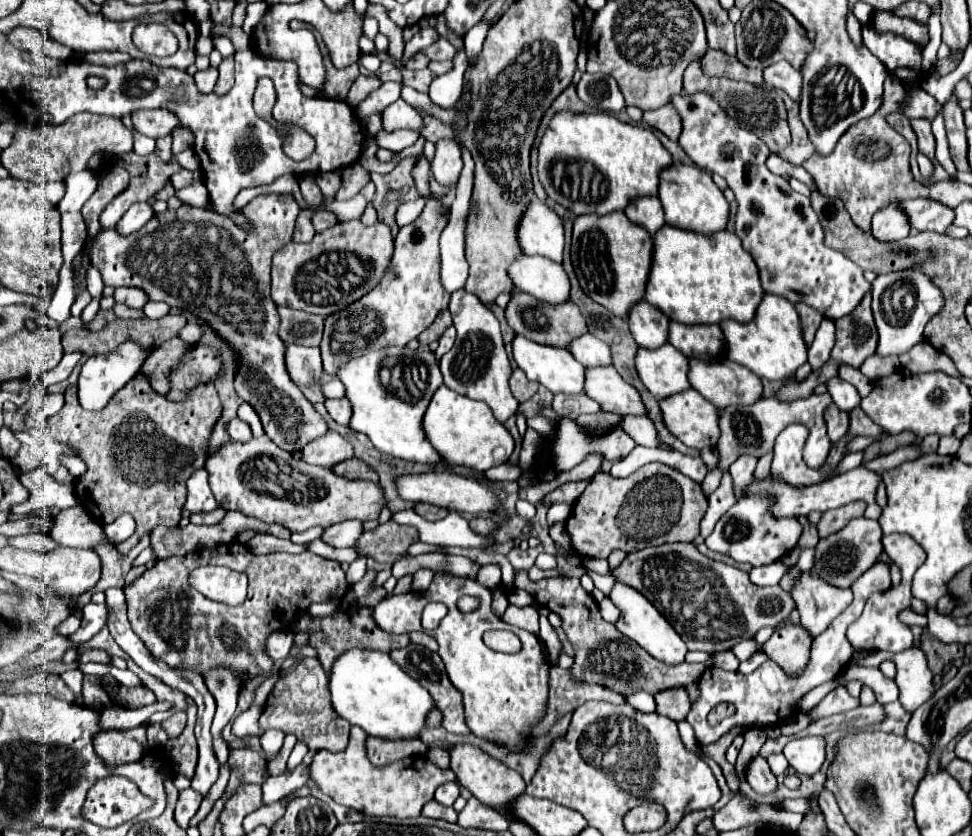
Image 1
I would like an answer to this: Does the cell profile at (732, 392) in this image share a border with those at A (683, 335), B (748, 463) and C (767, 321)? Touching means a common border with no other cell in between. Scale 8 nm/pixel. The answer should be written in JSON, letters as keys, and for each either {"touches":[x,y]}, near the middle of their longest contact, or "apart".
{"A":{"touches":[704,360]},"B":"apart","C":{"touches":[742,365]}}

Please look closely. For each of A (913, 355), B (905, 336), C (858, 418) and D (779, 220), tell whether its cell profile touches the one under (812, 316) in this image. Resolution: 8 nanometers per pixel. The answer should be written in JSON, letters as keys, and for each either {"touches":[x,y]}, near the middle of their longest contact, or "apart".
{"A":"apart","B":"apart","C":"apart","D":{"touches":[811,307]}}

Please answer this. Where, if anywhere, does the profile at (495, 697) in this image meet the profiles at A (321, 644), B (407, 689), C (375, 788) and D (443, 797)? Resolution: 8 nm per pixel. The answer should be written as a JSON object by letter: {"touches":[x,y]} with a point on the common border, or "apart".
{"A":{"touches":[379,625]},"B":"apart","C":"apart","D":"apart"}

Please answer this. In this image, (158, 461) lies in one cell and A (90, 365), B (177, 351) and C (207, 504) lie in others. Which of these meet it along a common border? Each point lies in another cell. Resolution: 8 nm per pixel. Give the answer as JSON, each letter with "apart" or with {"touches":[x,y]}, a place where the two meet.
{"A":{"touches":[110,399]},"B":{"touches":[151,385]},"C":{"touches":[186,485]}}

